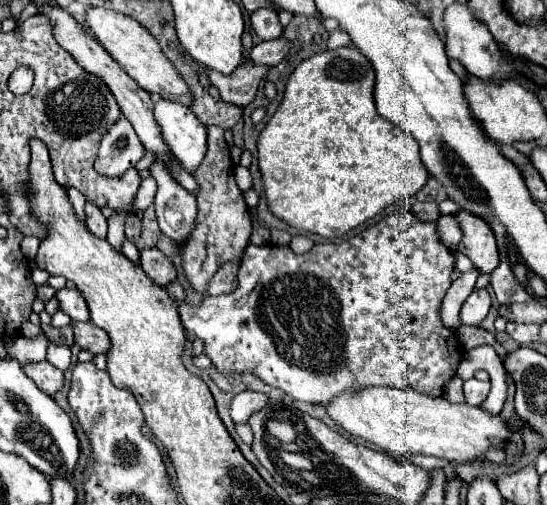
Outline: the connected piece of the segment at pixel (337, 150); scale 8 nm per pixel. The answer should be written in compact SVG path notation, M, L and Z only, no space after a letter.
M343 47L343 49L323 51L319 55L313 55L311 59L303 61L291 73L291 77L287 81L287 89L285 89L285 95L283 95L283 101L277 107L277 111L273 113L273 117L269 119L269 123L265 125L265 129L261 131L259 141L257 141L259 171L261 171L261 183L263 183L265 197L267 197L267 207L275 217L285 221L289 227L295 227L295 229L305 231L305 233L317 233L317 235L321 235L325 239L339 239L345 233L349 233L351 229L355 229L357 225L361 225L367 219L375 217L387 205L415 195L427 183L427 169L421 163L417 141L405 129L401 129L399 125L393 125L389 119L385 119L385 117L381 117L377 113L375 101L373 101L373 85L375 85L375 71L373 71L371 63L365 61L365 57L361 57L361 53L355 47Z

